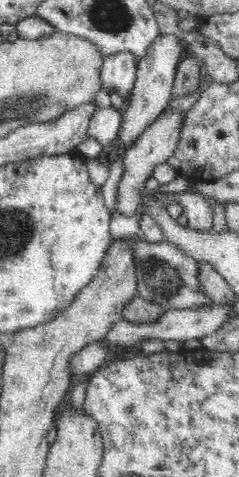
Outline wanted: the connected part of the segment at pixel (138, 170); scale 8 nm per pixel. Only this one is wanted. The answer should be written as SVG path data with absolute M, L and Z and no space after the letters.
M169 102L168 106L162 110L158 118L146 128L144 134L126 150L124 156L124 174L118 186L117 209L120 213L134 217L138 212L139 206L139 190L144 187L146 179L153 175L153 170L167 162L171 154L176 150L179 143L182 130L186 126L188 120L188 111L180 110L176 106L172 106L174 102Z

